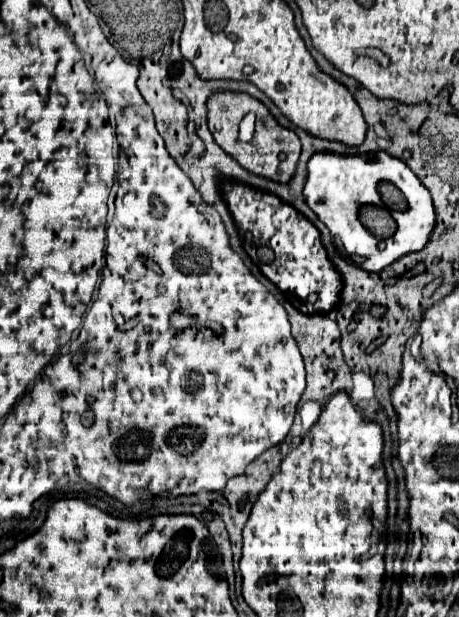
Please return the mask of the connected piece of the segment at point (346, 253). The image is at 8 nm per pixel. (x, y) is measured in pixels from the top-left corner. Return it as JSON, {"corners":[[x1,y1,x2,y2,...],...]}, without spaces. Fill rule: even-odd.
{"corners":[[325,152,313,154,307,164,307,184,305,184,305,200,309,208,317,214,317,218,329,228,331,238,339,250,339,254,347,262,359,264,367,272,381,272,395,260,423,250,429,242,429,236,435,228,435,208,429,190,419,182,419,178,401,162,399,158,387,156,387,152,375,152,375,156,329,156],[379,182,395,184,407,198,409,210,395,212,395,222,399,224,393,238,385,240,385,250,377,250,379,240,371,236,359,220,361,206,381,206,385,208,381,194,377,190],[319,200,325,200,323,204]]}

